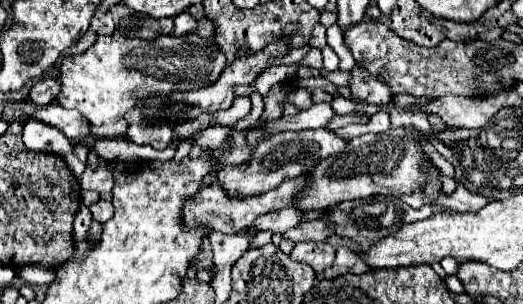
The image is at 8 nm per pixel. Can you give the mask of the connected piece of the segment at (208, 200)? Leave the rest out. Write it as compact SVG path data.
M300 176L296 180L286 180L272 192L266 192L266 194L254 196L254 198L240 198L240 200L236 196L228 196L222 190L222 186L218 182L214 182L212 186L202 188L202 192L198 192L198 196L194 196L194 200L186 200L186 208L182 208L182 216L186 216L186 228L198 228L198 224L206 224L206 228L212 228L222 234L240 232L246 226L250 226L256 216L290 206L294 192L298 192L298 188L302 188L304 178L306 176Z

